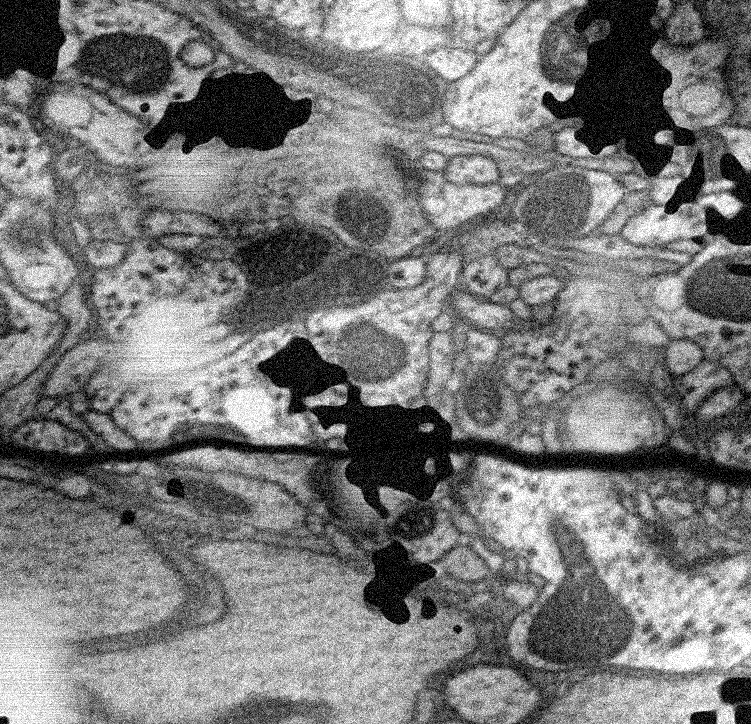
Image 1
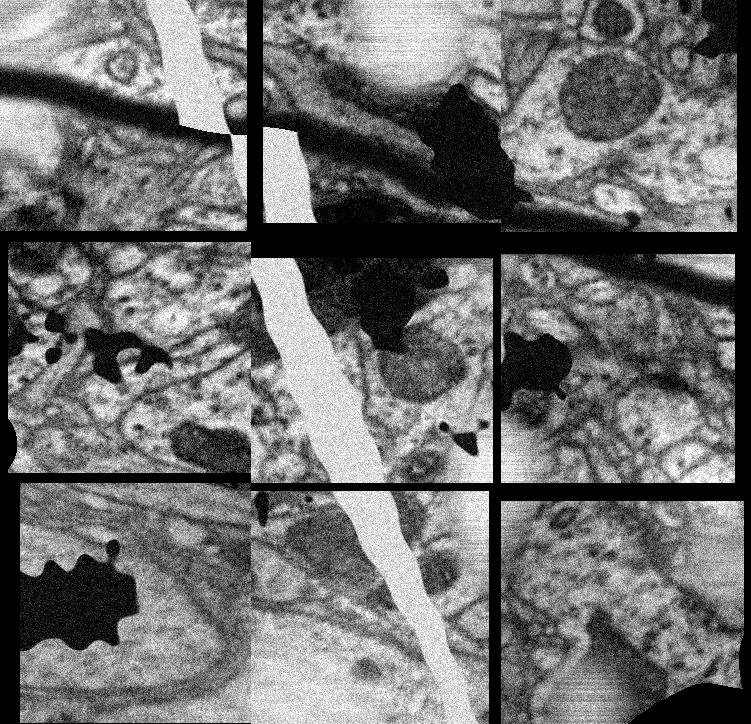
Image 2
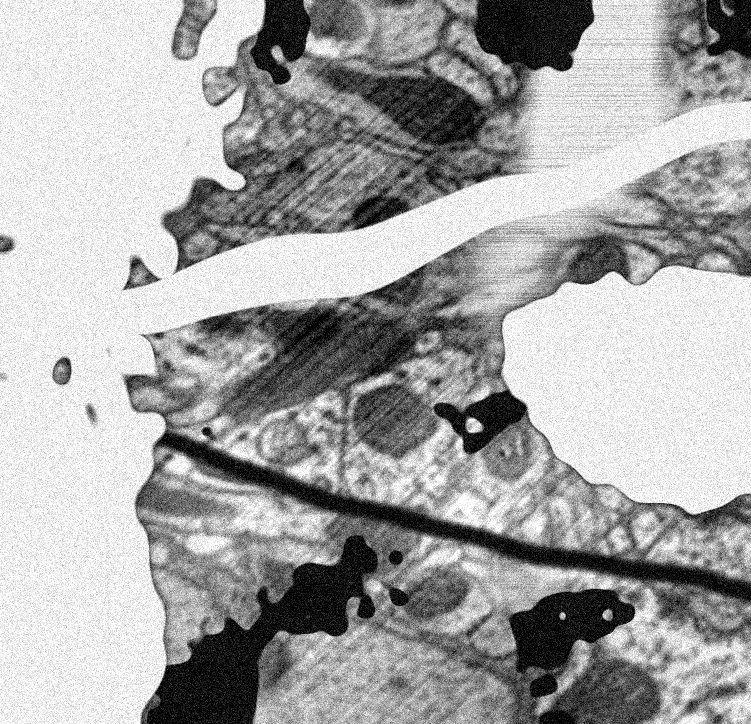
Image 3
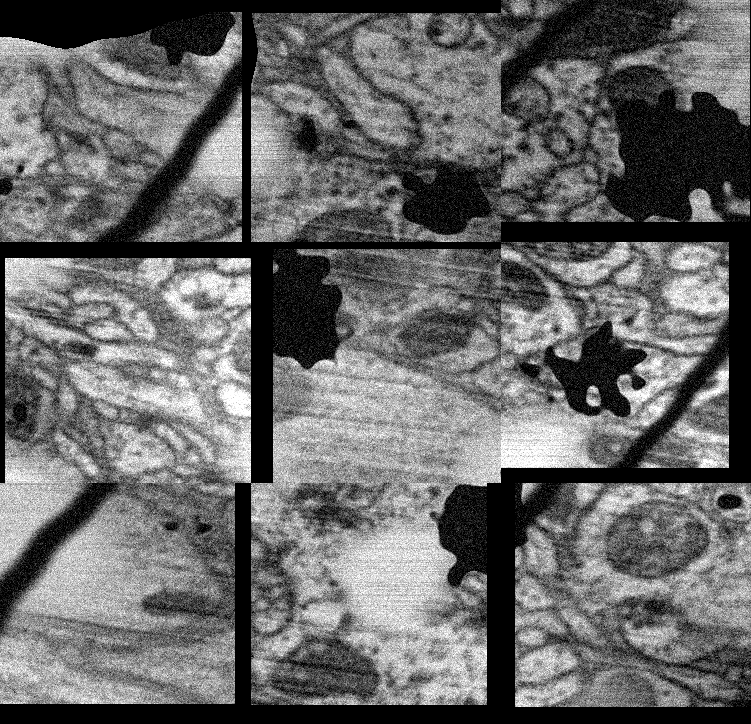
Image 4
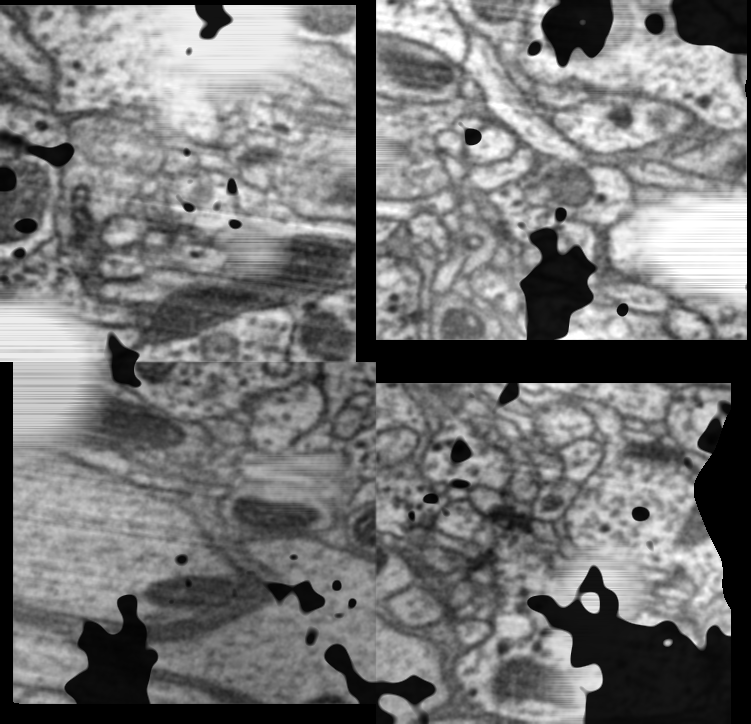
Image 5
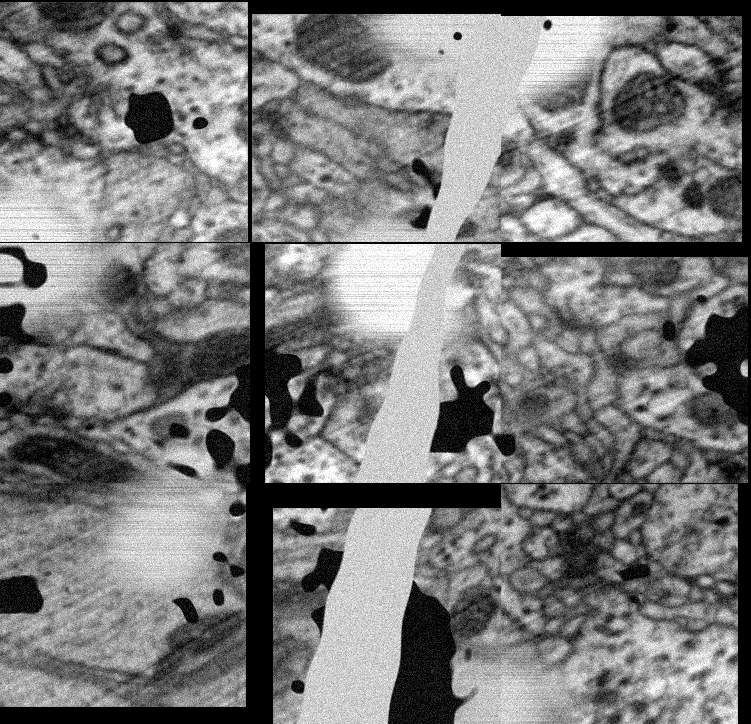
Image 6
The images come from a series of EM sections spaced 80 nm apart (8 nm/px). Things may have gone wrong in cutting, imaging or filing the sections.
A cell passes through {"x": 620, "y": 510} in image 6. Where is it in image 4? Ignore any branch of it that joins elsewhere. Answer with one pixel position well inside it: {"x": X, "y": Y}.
{"x": 359, "y": 492}

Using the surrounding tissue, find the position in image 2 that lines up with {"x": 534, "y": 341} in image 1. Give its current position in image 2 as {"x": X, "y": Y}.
{"x": 579, "y": 346}

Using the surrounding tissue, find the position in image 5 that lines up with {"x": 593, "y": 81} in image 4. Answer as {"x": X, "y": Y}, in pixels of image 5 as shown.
{"x": 280, "y": 328}

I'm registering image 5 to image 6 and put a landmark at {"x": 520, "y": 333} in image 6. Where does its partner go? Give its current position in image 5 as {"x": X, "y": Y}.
{"x": 459, "y": 252}

